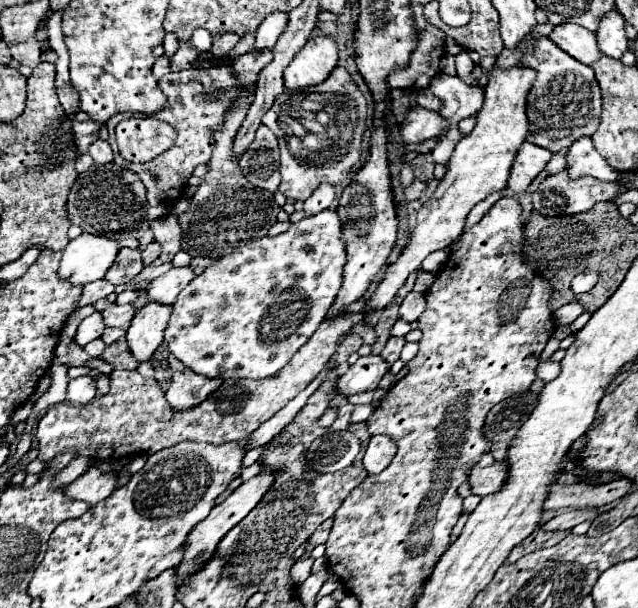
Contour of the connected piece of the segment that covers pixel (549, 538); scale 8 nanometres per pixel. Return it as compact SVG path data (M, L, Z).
M535 531L535 533L531 533L527 539L523 539L519 545L513 547L513 551L509 553L509 557L505 559L505 565L507 565L507 563L515 563L515 561L521 559L523 555L533 553L533 551L537 551L537 549L551 547L551 545L559 543L565 535L569 535L569 531Z

